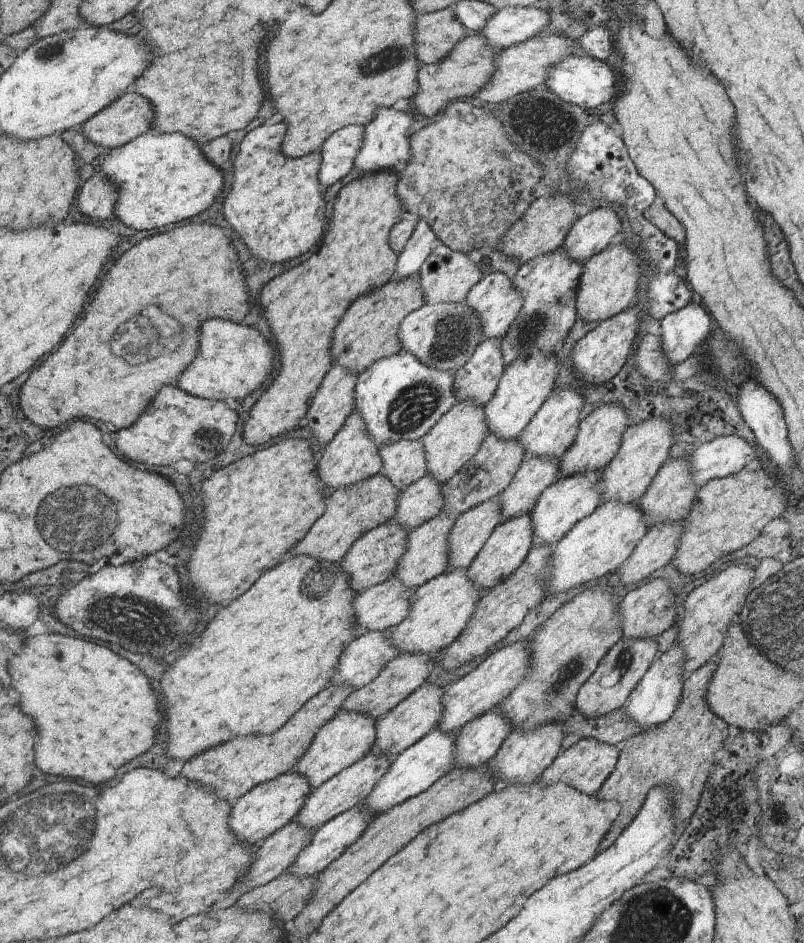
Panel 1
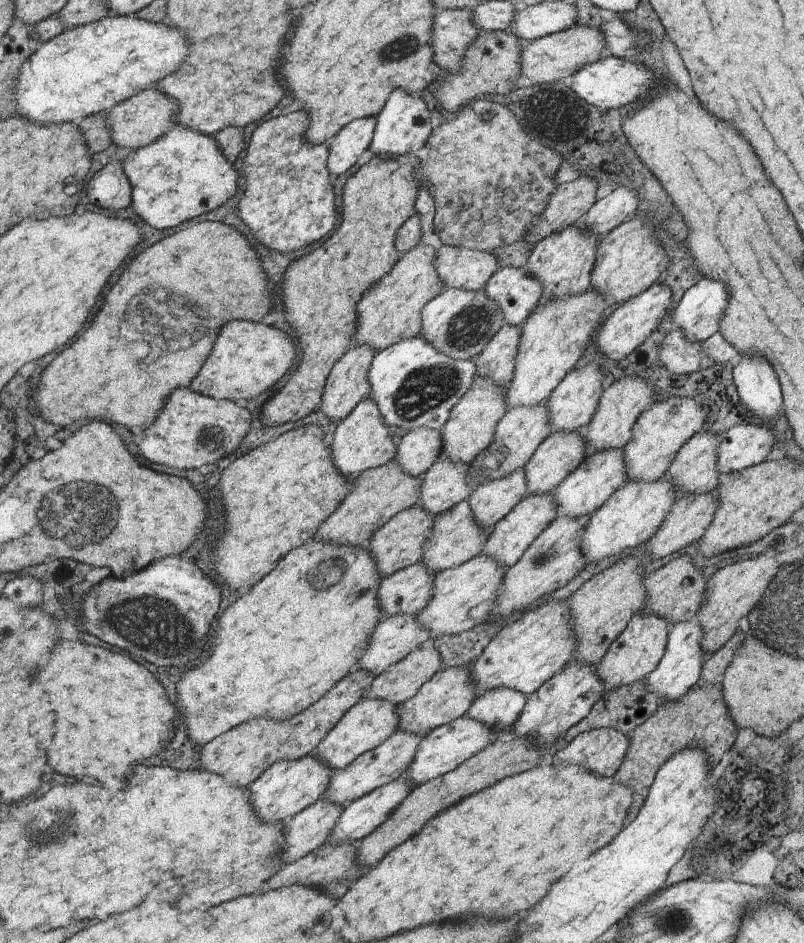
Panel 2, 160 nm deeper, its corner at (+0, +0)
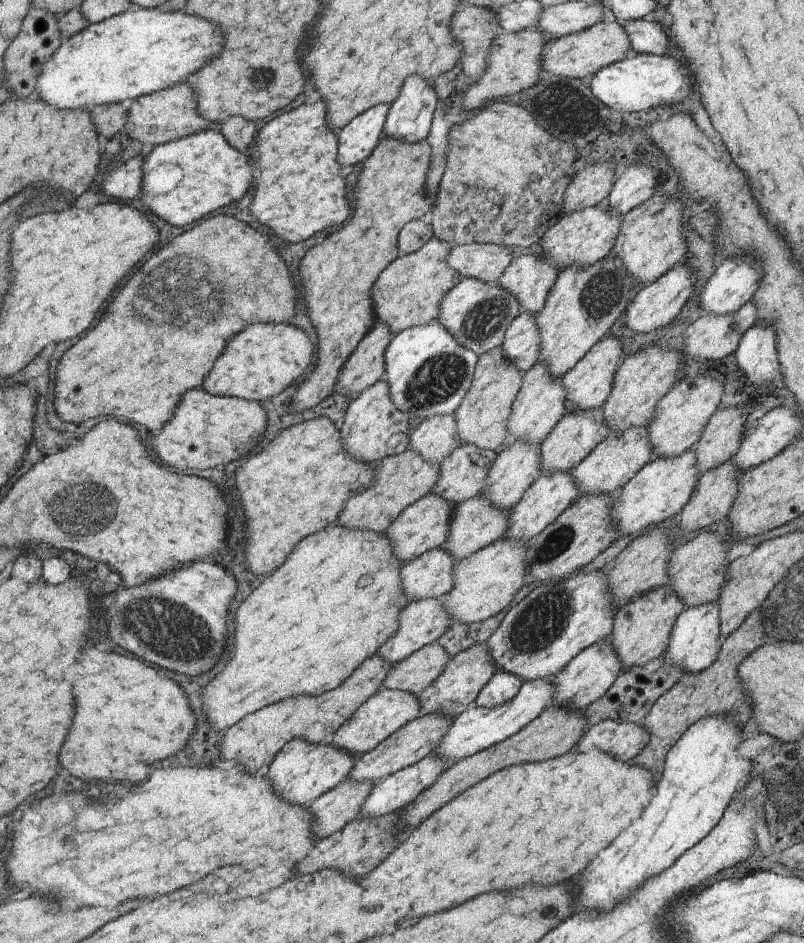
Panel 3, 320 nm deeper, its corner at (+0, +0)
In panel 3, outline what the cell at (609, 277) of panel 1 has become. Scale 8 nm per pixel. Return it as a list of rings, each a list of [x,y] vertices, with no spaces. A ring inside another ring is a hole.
[[[656,194],[623,216],[620,232],[607,256],[625,264],[628,274],[637,280],[639,288],[654,283],[690,257],[683,236],[687,216],[682,205],[675,196]]]

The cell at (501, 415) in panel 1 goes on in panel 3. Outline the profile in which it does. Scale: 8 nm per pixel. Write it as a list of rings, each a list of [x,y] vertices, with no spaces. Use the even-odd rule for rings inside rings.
[[[605,257],[584,268],[566,268],[559,272],[556,283],[552,286],[544,308],[536,317],[536,328],[540,334],[540,352],[537,363],[544,362],[548,366],[550,378],[563,378],[576,364],[601,340],[609,336],[616,320],[623,315],[639,289],[637,280],[628,274],[625,264],[616,258]]]

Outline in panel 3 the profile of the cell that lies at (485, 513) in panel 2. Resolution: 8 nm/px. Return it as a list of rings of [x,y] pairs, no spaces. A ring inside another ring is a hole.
[[[512,440],[508,448],[498,452],[498,458],[491,468],[487,477],[487,488],[484,488],[483,495],[498,509],[511,510],[523,499],[526,490],[540,478],[540,445]]]

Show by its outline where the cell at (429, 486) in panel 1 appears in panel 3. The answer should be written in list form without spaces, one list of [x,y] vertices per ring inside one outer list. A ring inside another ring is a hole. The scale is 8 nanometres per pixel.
[[[463,443],[440,464],[439,483],[435,485],[431,494],[438,494],[455,505],[476,498],[483,493],[484,488],[487,488],[487,477],[497,458],[497,452],[476,448],[474,444]]]

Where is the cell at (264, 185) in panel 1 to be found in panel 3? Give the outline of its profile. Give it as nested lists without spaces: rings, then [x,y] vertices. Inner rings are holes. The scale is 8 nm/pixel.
[[[316,102],[316,104],[302,104],[290,112],[284,112],[280,116],[276,116],[273,120],[270,120],[268,124],[265,124],[258,132],[256,136],[256,143],[258,145],[258,158],[255,160],[257,164],[257,186],[256,192],[254,192],[254,198],[250,204],[250,211],[254,216],[268,228],[274,231],[274,234],[284,241],[284,243],[294,243],[305,241],[317,232],[322,232],[326,228],[332,228],[332,226],[340,226],[348,216],[350,212],[353,212],[353,208],[350,208],[350,200],[348,200],[348,190],[346,190],[346,179],[340,176],[340,170],[342,170],[338,162],[338,131],[332,130],[327,125],[327,111],[328,106],[326,102]]]

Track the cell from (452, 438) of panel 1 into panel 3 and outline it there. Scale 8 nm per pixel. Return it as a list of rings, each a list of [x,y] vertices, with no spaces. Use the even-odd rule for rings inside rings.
[[[503,348],[484,352],[479,356],[475,368],[474,383],[467,393],[466,399],[456,408],[455,422],[463,443],[474,444],[476,448],[499,452],[508,441],[508,420],[512,408],[523,387],[524,374],[503,355]]]

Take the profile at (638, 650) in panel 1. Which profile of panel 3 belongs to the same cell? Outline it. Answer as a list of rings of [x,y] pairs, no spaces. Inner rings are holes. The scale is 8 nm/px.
[[[668,584],[631,599],[616,610],[610,639],[624,670],[666,654],[671,630],[685,608],[685,602]]]

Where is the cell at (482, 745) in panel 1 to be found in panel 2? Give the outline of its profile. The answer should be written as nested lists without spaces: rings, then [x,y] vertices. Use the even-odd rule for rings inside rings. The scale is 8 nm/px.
[[[491,688],[475,698],[466,716],[487,724],[493,732],[506,732],[519,719],[526,701],[526,695],[513,688]]]

